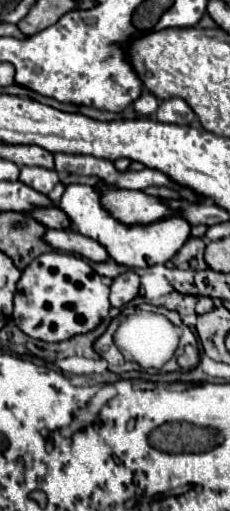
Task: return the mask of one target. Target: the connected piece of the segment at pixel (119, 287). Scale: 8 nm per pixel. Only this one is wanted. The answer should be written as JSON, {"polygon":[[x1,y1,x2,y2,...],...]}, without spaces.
{"polygon":[[133,270,119,274,111,284,111,306,123,308,139,294,139,276]]}

